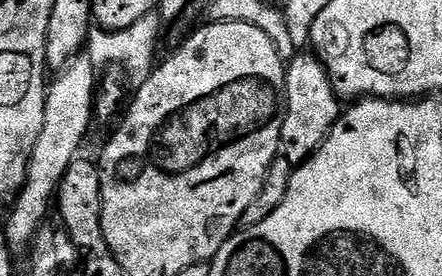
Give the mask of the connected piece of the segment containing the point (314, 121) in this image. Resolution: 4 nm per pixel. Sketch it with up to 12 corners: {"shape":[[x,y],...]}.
{"shape":[[315,54],[287,61],[280,155],[304,164],[342,115]]}

